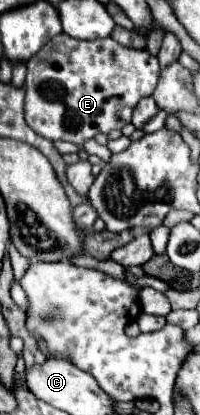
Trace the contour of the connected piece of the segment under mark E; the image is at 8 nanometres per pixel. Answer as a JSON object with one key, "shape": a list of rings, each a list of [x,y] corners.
{"shape":[[[61,33],[53,37],[39,53],[35,53],[31,61],[27,61],[25,119],[31,129],[45,139],[83,145],[97,133],[107,135],[109,131],[123,129],[127,123],[131,123],[135,105],[155,91],[159,73],[159,61],[147,49],[131,49],[119,45],[111,37],[95,41],[75,41],[73,37],[67,37],[67,33]]]}

